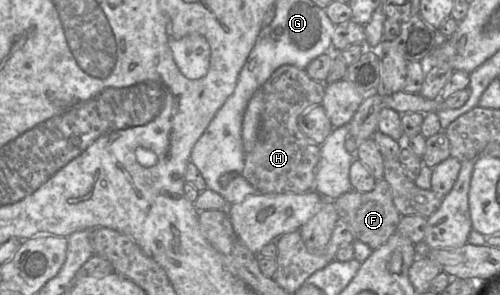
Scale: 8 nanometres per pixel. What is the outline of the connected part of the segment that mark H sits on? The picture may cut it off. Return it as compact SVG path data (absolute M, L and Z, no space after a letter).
M282 65L271 74L261 90L261 124L253 149L245 154L243 177L257 190L257 194L300 194L315 191L315 174L321 145L302 133L297 117L305 109L321 104L325 84L312 79L303 68Z

